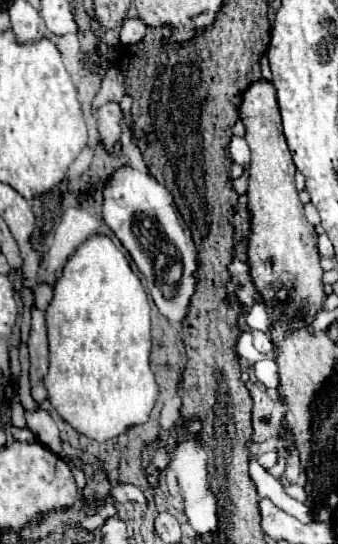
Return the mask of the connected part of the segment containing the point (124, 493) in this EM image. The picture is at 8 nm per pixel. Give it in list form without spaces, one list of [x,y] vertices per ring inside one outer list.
[[[121,484],[121,486],[113,486],[111,488],[111,494],[113,494],[113,500],[119,504],[119,502],[137,502],[137,504],[147,504],[143,492],[133,486],[133,484]]]

